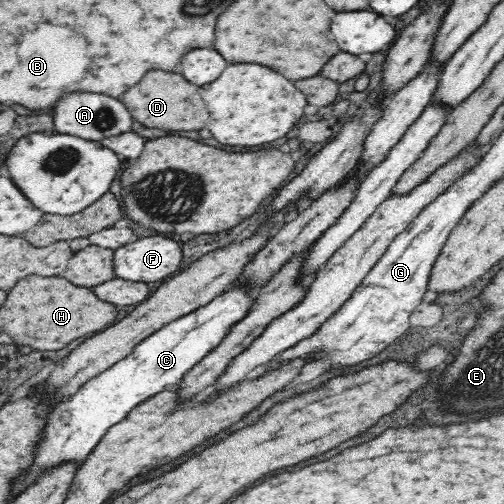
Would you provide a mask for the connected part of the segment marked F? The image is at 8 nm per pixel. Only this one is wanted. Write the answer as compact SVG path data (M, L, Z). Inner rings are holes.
M148 236L113 251L114 268L120 278L134 282L164 281L178 268L182 260L176 238Z

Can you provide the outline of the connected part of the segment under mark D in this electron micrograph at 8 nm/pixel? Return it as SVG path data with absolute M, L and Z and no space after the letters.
M152 70L144 76L140 84L130 88L122 96L124 106L134 120L144 124L146 128L160 130L202 130L208 124L208 110L198 96L198 88L186 82L180 74L168 74L164 70Z

